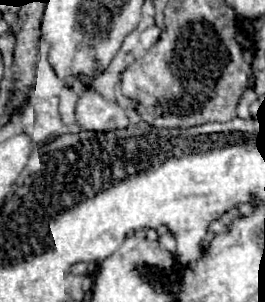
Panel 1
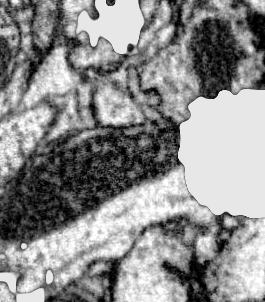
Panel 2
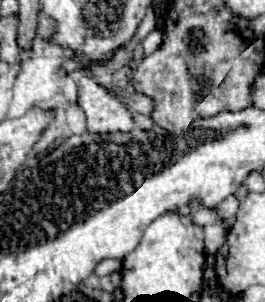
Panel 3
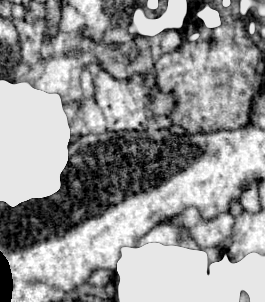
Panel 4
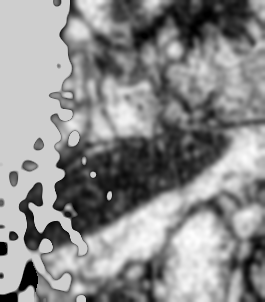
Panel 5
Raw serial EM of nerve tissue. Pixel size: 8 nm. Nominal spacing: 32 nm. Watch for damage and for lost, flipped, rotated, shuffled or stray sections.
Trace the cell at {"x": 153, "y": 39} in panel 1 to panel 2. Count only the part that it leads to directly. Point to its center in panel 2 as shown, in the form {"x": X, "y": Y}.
{"x": 165, "y": 35}

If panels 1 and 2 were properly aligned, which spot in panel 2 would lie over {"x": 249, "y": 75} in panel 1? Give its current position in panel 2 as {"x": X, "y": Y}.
{"x": 264, "y": 72}

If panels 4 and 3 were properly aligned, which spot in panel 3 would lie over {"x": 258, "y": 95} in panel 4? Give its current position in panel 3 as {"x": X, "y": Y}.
{"x": 256, "y": 75}

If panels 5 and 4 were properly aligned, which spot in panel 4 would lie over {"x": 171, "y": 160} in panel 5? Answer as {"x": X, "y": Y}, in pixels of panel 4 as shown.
{"x": 139, "y": 167}

